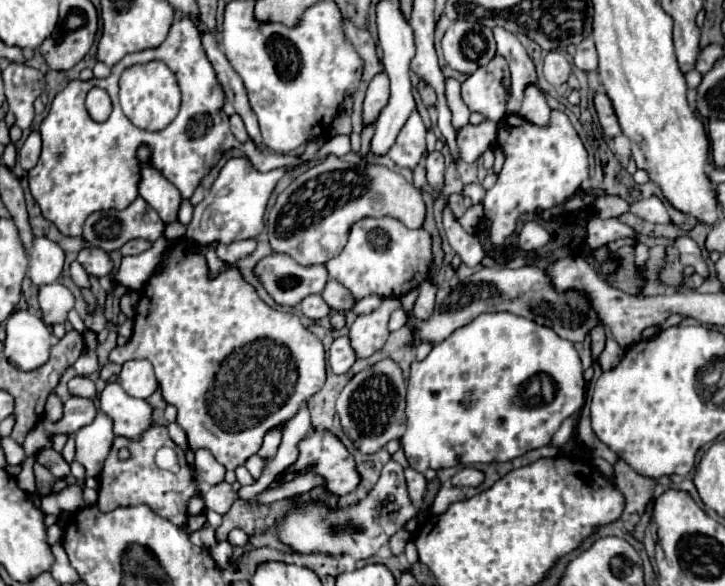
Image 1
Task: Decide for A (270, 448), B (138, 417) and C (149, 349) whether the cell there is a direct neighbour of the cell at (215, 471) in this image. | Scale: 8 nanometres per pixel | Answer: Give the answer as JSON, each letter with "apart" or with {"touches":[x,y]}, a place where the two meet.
{"A":"apart","B":"apart","C":{"touches":[213,456]}}

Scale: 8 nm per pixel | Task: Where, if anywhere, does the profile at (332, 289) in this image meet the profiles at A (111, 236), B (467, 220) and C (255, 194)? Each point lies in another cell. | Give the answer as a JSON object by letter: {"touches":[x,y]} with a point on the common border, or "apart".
{"A":"apart","B":"apart","C":"apart"}

